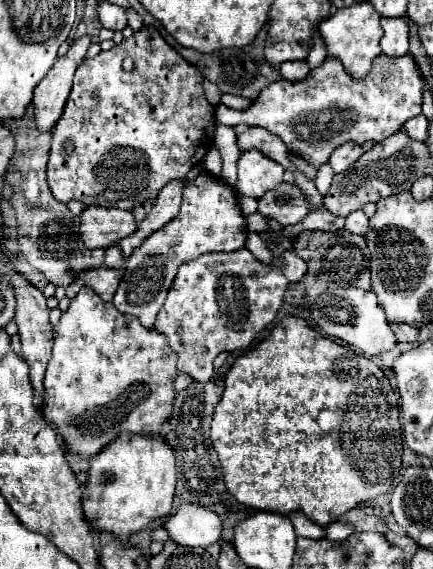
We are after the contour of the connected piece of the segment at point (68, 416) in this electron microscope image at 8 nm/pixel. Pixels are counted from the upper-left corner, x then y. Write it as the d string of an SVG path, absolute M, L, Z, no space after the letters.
M82 288L70 308L62 314L58 326L54 326L54 350L44 376L42 414L48 422L56 424L56 432L68 442L70 452L92 458L120 432L162 432L164 422L172 414L172 402L176 396L172 382L176 374L176 354L164 336L154 328L142 328L134 316L116 312L112 302L104 304L90 288Z

